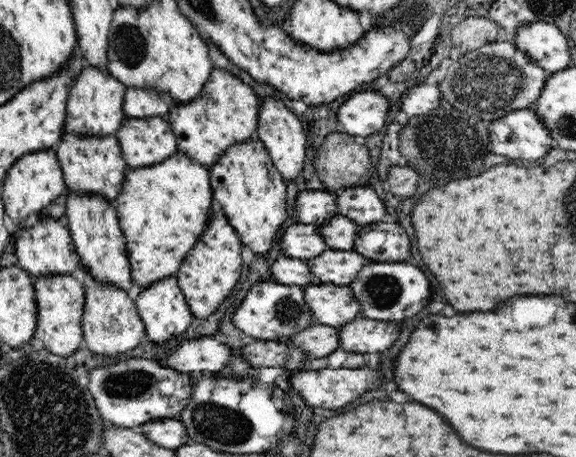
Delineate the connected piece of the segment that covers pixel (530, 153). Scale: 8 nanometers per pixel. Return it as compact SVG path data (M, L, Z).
M533 109L510 112L503 118L487 123L487 127L493 150L501 156L521 158L521 160L541 160L546 158L552 148L558 146L558 142L551 136L542 118Z

